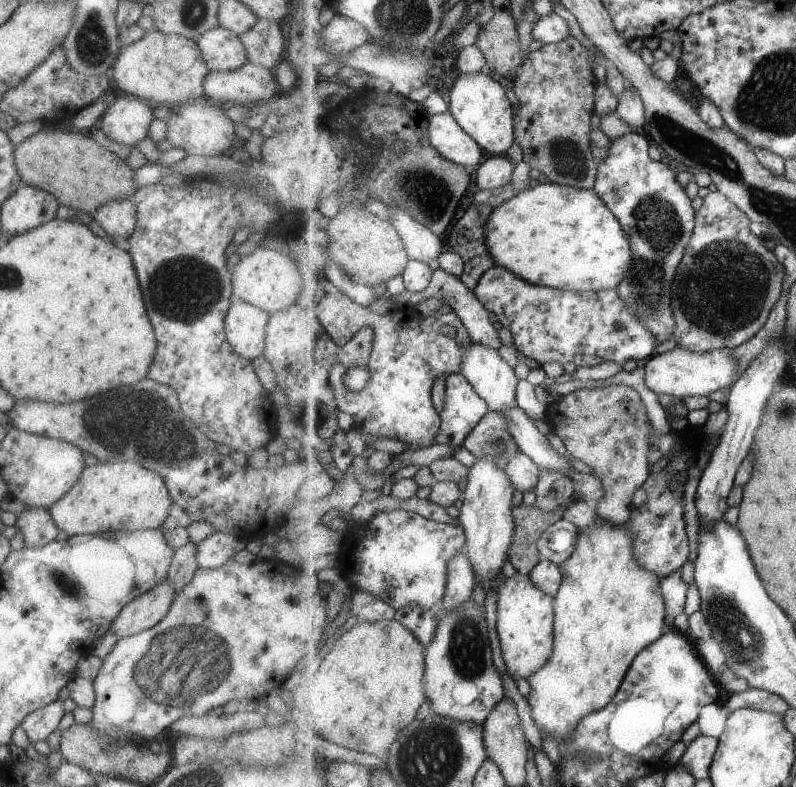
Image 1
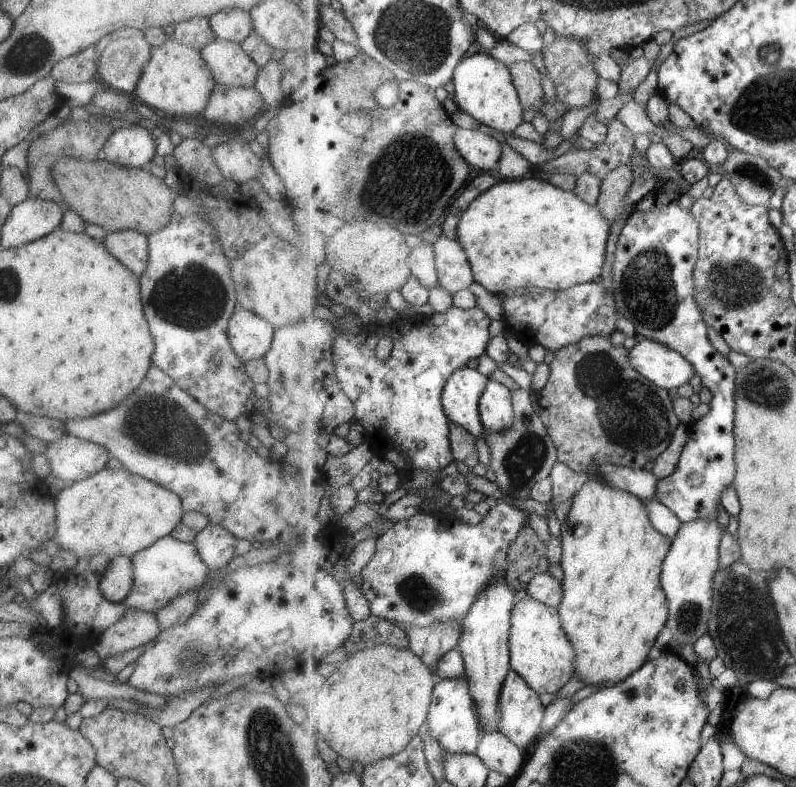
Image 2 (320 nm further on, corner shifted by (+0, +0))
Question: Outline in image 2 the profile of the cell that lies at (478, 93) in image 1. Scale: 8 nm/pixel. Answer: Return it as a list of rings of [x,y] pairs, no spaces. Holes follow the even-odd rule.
[[[469,53],[457,65],[452,78],[455,92],[453,98],[458,109],[496,131],[512,133],[523,122],[524,106],[521,104],[510,66],[489,53]]]

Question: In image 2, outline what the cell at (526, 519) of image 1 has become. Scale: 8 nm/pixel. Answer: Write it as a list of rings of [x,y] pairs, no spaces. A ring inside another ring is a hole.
[[[529,525],[511,543],[508,563],[505,578],[516,591],[526,591],[533,577],[550,570],[547,545]]]

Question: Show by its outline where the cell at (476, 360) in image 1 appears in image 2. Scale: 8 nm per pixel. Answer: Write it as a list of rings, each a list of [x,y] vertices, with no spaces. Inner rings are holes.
[[[495,382],[488,383],[480,400],[481,420],[484,422],[484,437],[493,431],[506,431],[514,425],[514,401],[512,390]]]

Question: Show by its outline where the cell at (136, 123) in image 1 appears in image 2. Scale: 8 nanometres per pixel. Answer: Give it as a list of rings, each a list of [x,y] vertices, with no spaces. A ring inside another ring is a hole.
[[[131,124],[130,128],[114,130],[109,135],[100,156],[120,167],[141,169],[150,164],[155,153],[149,130]]]

